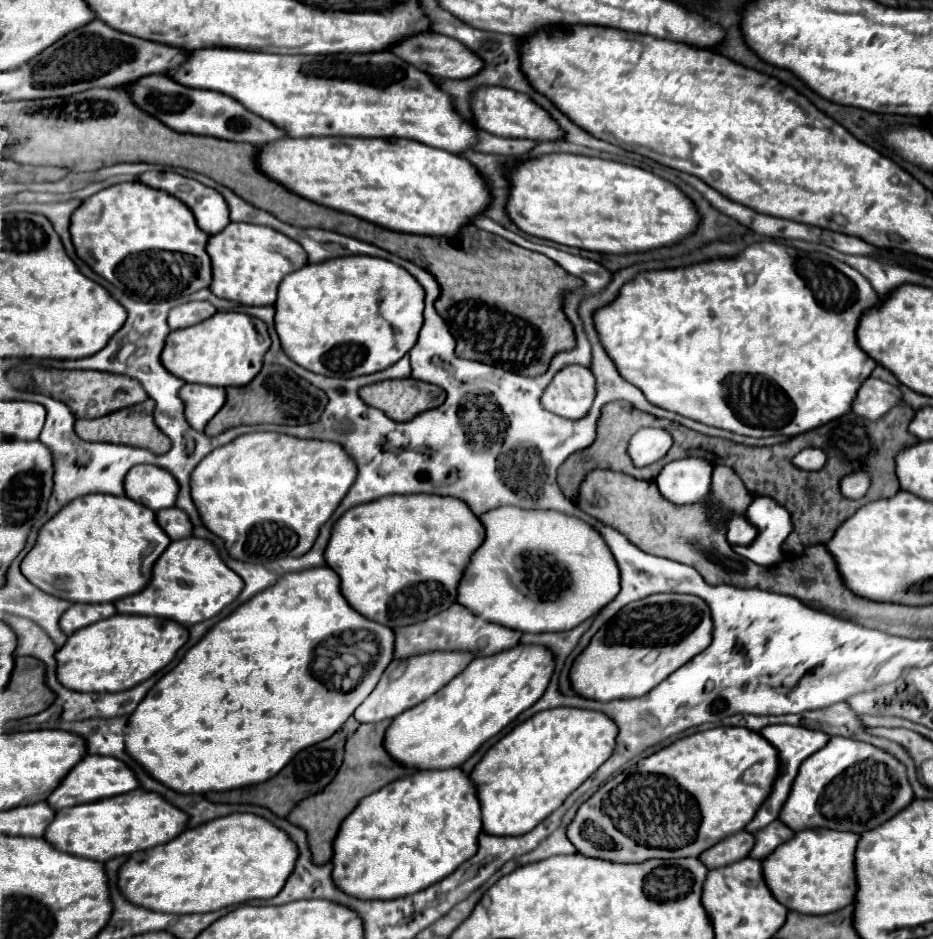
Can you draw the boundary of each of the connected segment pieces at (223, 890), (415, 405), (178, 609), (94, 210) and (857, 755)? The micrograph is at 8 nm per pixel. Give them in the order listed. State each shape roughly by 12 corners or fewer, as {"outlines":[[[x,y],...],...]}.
{"outlines":[[[232,813],[138,851],[132,905],[174,915],[272,899],[290,837]],[[412,377],[358,395],[394,421],[440,407],[444,389]],[[172,541],[124,615],[192,627],[218,615],[244,581],[210,541]],[[136,181],[72,213],[78,257],[134,301],[212,283],[188,205]],[[830,737],[780,821],[864,833],[914,799],[906,767]]]}

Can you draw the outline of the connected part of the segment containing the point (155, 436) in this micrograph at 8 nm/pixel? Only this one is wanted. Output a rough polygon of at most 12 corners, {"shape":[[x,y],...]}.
{"shape":[[156,403],[78,419],[84,441],[122,443],[154,455],[172,441],[154,423]]}

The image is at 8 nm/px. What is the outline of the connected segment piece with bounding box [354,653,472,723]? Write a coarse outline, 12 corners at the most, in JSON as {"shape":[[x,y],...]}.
{"shape":[[470,653],[392,661],[354,711],[378,723],[426,701],[472,661]]}

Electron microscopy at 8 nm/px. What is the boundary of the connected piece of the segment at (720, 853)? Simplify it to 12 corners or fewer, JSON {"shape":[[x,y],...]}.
{"shape":[[740,831],[704,851],[716,869],[748,857],[754,835]]}

